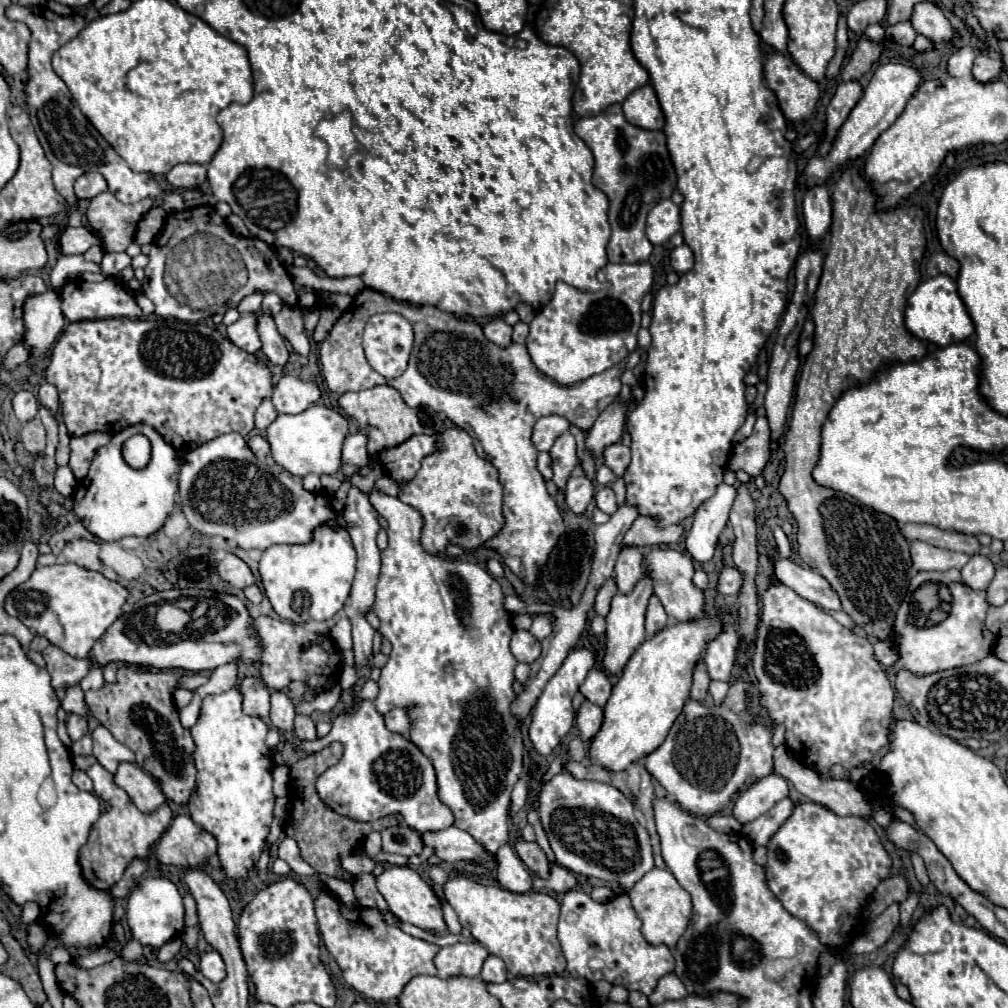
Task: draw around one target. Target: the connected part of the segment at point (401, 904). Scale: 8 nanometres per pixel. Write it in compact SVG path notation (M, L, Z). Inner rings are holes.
M384 866L382 874L376 876L376 888L386 898L390 910L394 916L398 916L402 922L410 922L418 928L430 930L430 932L446 932L446 922L442 918L442 908L438 898L434 896L432 888L408 866Z

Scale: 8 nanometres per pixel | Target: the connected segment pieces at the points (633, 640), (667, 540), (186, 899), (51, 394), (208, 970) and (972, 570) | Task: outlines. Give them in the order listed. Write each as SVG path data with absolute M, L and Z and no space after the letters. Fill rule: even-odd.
M644 576L630 594L616 594L612 598L612 608L606 616L606 652L604 652L604 670L610 676L620 676L624 664L634 654L634 650L646 640L644 630L644 612L648 606L648 598L652 596L652 580Z
M638 516L632 524L632 528L626 532L620 548L624 548L624 544L636 544L638 548L642 546L662 546L662 544L674 544L678 542L682 536L682 526L666 526L666 528L658 528L654 518L646 518L646 516Z
M190 894L185 895L183 897L183 904L185 908L185 926L196 926L198 924L198 914L194 898Z
M42 384L42 386L40 386L38 400L40 400L40 404L42 404L44 408L48 408L48 410L56 416L60 402L58 402L58 392L56 392L56 388L54 388L52 384Z
M212 950L200 958L200 972L212 982L222 982L226 976L226 964L222 956L216 950Z
M972 556L970 562L960 570L964 584L968 584L972 590L984 590L992 576L994 576L994 564L986 556Z

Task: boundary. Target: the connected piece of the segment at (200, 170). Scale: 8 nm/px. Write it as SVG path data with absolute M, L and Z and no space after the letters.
M176 164L166 174L166 180L174 188L194 188L206 180L206 170L200 164Z

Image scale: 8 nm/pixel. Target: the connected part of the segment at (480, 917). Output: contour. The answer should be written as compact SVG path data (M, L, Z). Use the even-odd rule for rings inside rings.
M456 876L444 884L444 898L456 910L460 924L468 928L472 936L488 948L490 954L502 958L508 972L514 976L532 978L564 974L566 960L560 952L560 942L556 936L560 906L548 894L514 894L498 886L478 884L466 876Z

